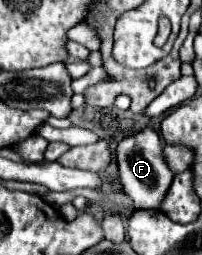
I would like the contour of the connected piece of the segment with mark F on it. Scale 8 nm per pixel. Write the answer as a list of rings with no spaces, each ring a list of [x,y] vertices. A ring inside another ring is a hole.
[[[146,127],[138,133],[124,137],[116,147],[116,161],[118,161],[124,193],[134,201],[136,209],[158,209],[160,201],[164,199],[164,193],[168,191],[168,185],[172,183],[172,177],[174,177],[174,173],[168,169],[168,165],[162,157],[160,135],[152,127]]]

